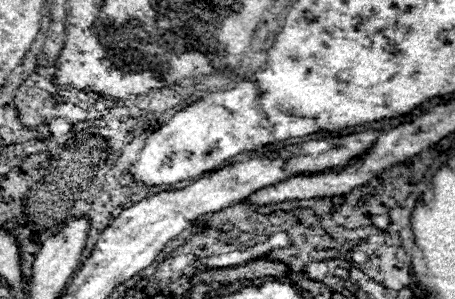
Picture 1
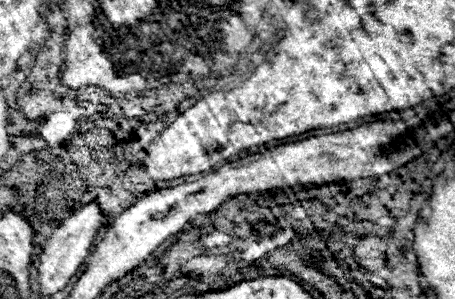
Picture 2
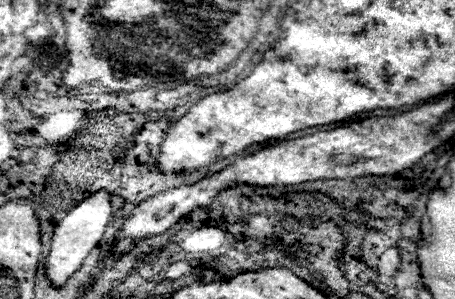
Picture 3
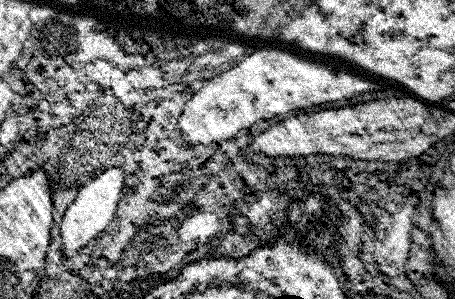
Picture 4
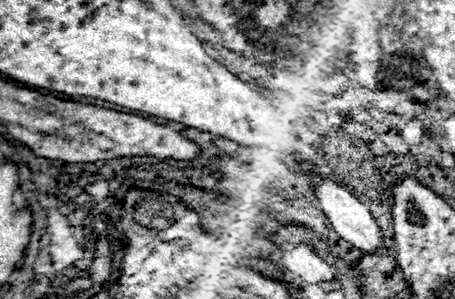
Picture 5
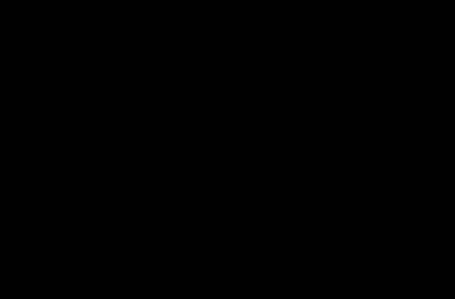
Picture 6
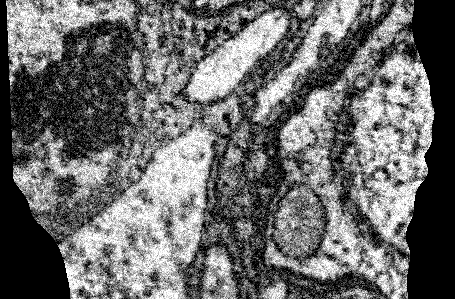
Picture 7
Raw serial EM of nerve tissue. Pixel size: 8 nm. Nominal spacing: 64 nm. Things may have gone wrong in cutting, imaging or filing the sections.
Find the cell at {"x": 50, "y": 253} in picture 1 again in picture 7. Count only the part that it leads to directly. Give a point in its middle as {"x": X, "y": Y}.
{"x": 217, "y": 77}

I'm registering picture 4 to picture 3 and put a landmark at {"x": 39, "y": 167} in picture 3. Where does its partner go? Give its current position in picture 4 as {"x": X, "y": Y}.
{"x": 45, "y": 151}

